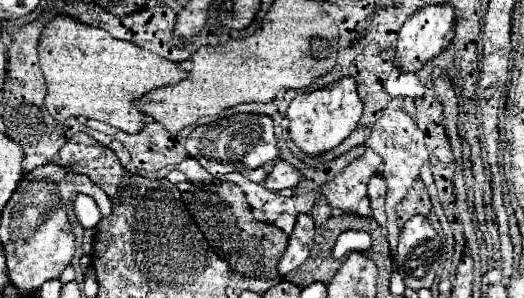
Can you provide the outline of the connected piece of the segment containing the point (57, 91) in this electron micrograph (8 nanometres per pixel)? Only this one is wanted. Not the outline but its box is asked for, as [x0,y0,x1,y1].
[38,16,188,134]

